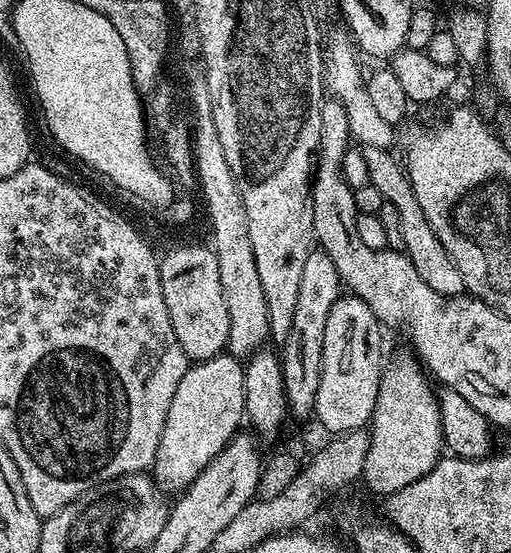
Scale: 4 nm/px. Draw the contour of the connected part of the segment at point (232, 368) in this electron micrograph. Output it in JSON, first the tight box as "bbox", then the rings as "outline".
{"bbox":[151,352,245,492],"outline":[[[222,352],[206,362],[190,365],[183,380],[179,380],[151,467],[152,477],[162,491],[184,492],[197,479],[199,472],[207,468],[219,452],[223,452],[233,435],[242,429],[245,418],[244,379],[242,363],[232,354]]]}

